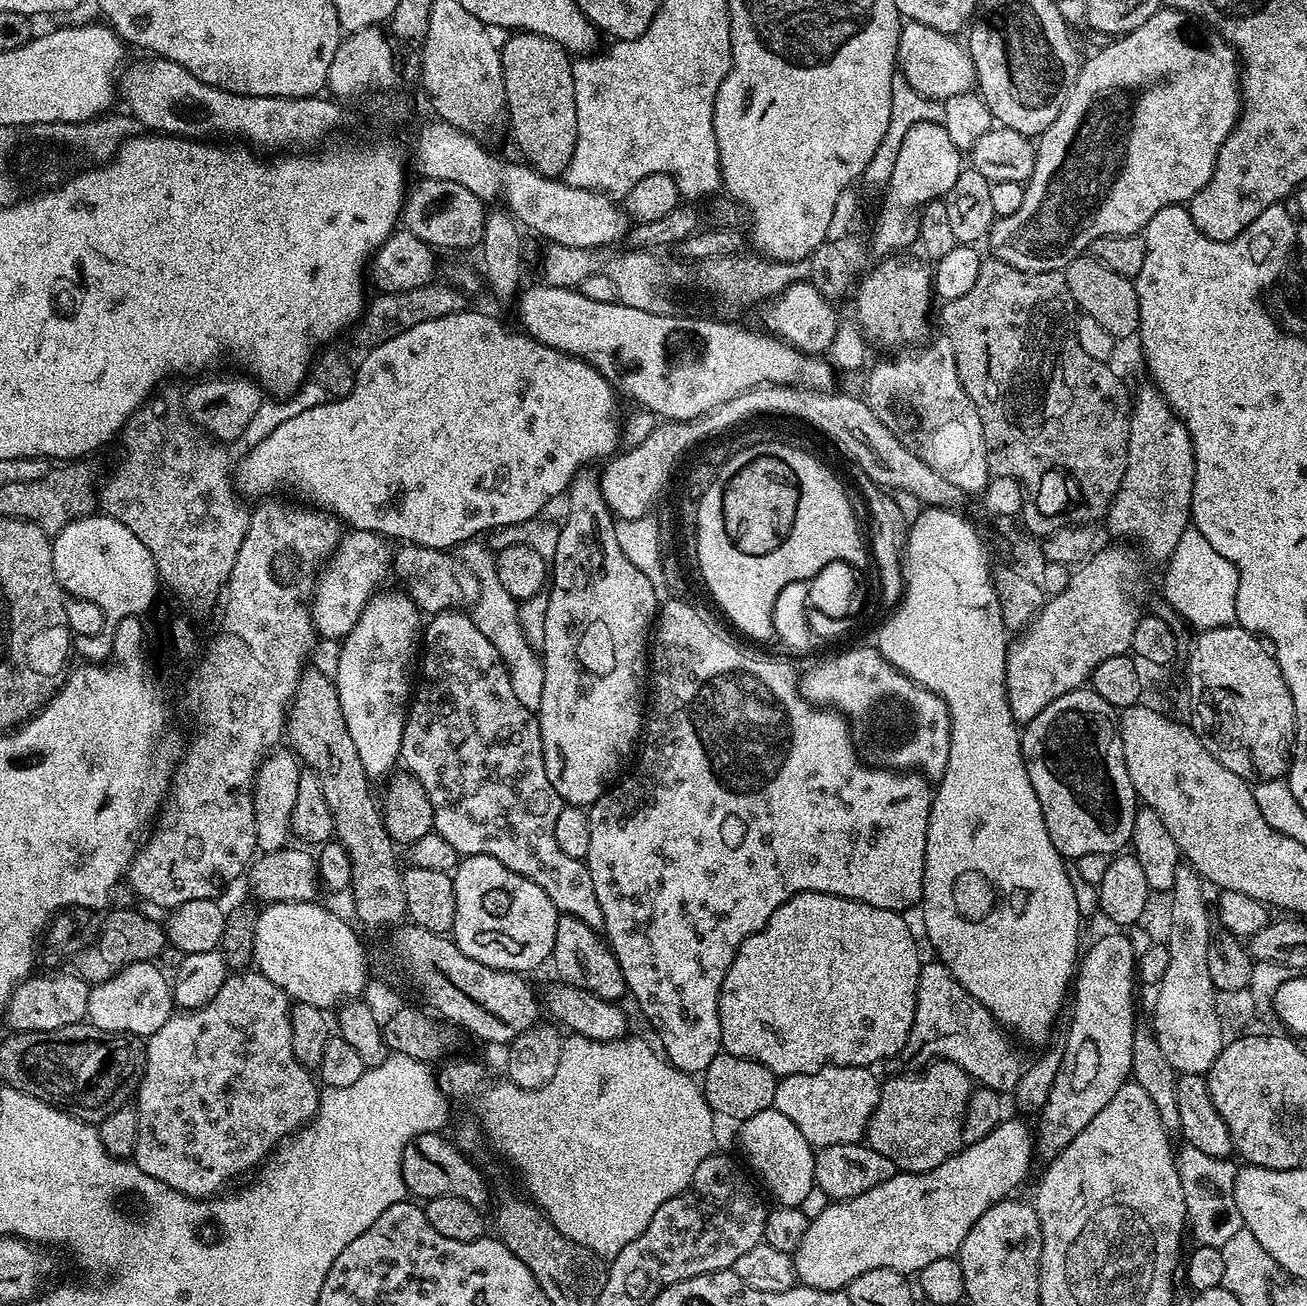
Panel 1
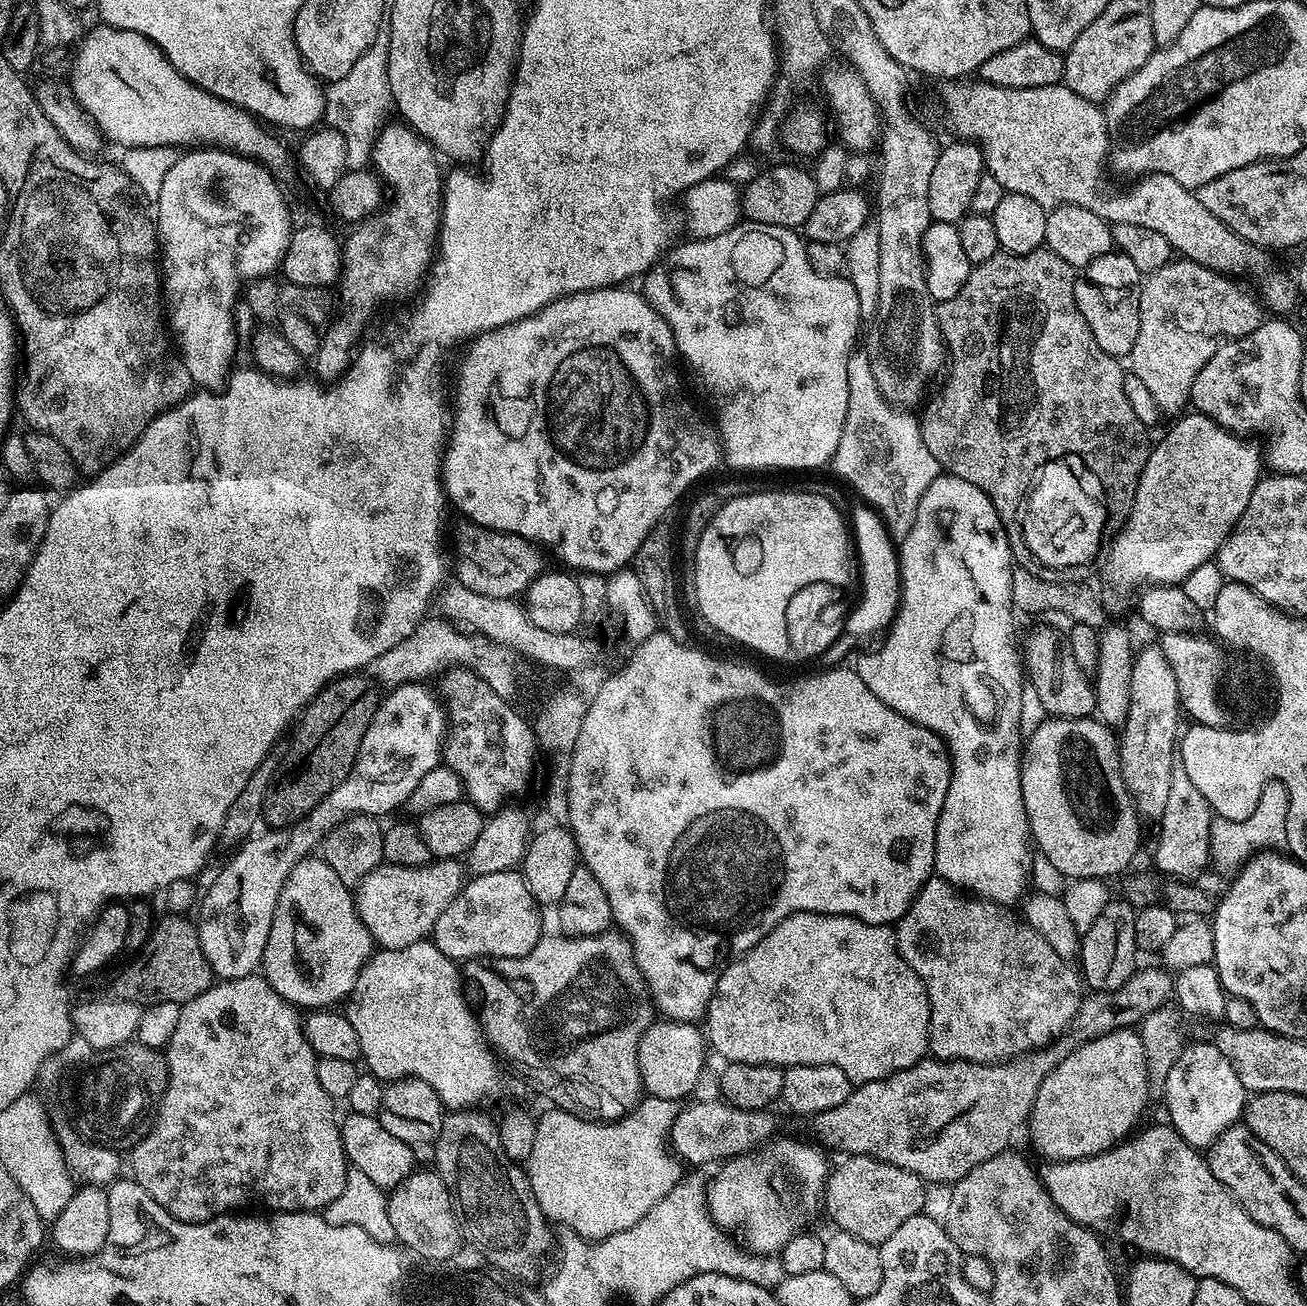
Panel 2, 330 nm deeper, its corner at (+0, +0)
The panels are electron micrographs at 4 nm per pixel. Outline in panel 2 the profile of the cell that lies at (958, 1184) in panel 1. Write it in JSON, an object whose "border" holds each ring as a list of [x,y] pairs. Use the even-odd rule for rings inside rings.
{"border":[[[1120,1028],[1078,1045],[1046,1074],[1026,1121],[1026,1133],[1048,1162],[1099,1156],[1133,1131],[1131,1128],[1139,1122],[1148,1104],[1148,1096],[1146,1054],[1140,1033]]]}

